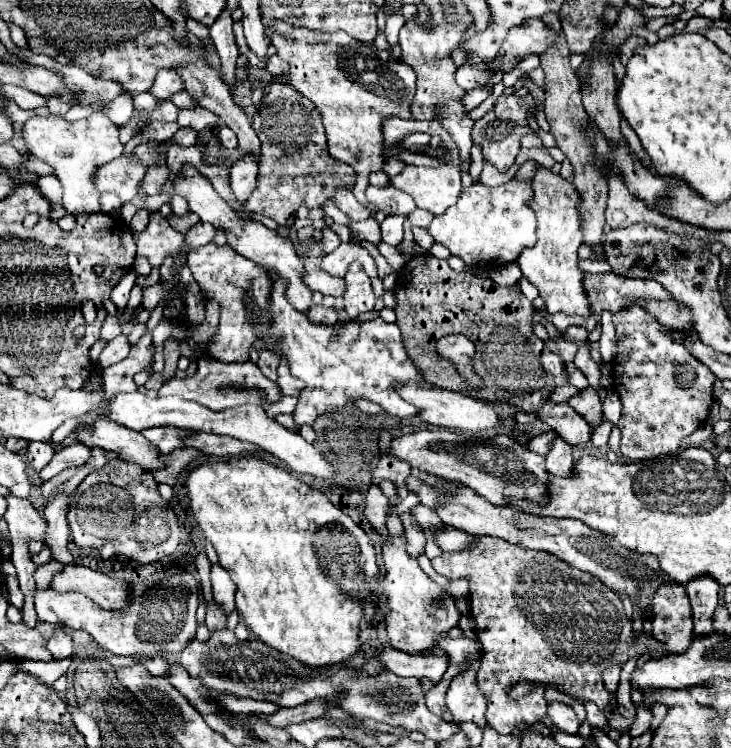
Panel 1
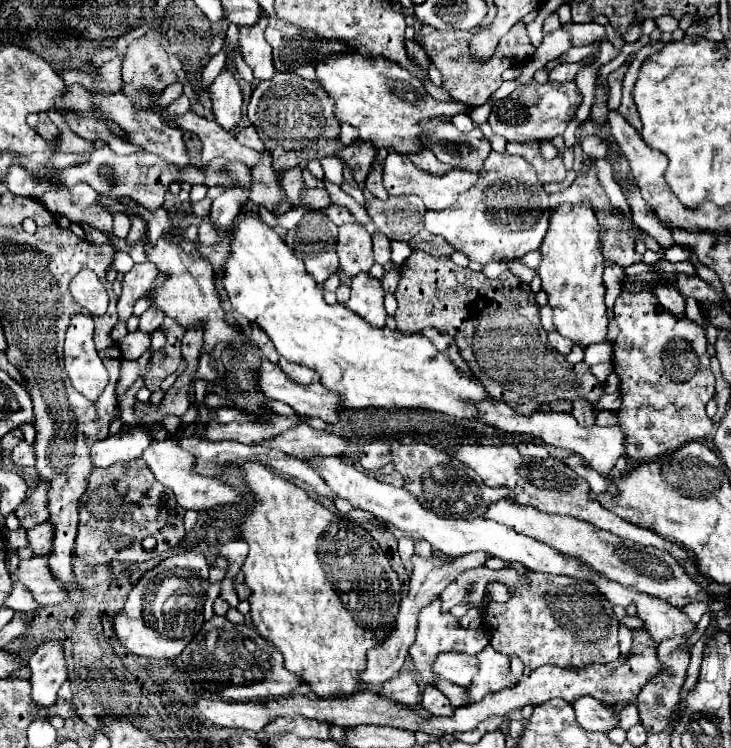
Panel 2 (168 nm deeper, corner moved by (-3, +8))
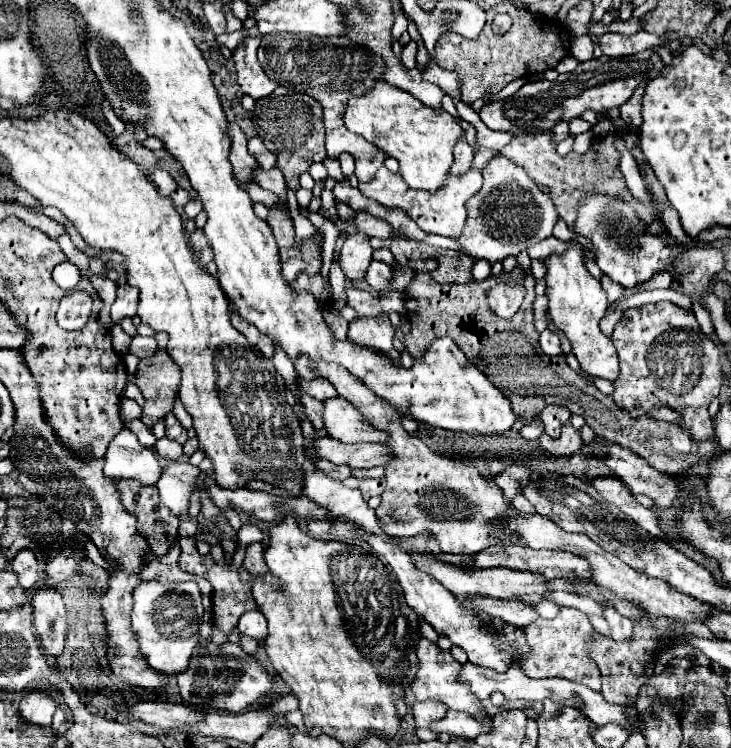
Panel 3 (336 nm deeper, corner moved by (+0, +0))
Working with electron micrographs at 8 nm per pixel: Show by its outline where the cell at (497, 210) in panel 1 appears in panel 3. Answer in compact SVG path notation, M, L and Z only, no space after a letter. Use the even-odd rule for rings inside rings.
M504 156L490 160L484 170L484 186L468 204L468 220L464 234L456 238L464 246L464 252L472 258L486 258L488 262L504 260L510 254L520 254L536 242L552 234L558 222L558 212L550 198L536 186L524 168L510 164Z

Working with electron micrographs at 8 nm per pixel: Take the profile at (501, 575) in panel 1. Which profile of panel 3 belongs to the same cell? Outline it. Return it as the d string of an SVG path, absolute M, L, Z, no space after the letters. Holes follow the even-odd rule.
M562 608L558 618L550 622L534 622L526 628L526 638L534 648L528 660L520 660L520 668L530 676L558 676L572 682L580 682L592 690L600 690L598 666L588 656L588 644L594 640L590 620L576 608Z

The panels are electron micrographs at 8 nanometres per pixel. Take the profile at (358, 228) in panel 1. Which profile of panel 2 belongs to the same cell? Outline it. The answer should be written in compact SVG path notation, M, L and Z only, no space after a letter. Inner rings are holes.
M383 232L373 234L373 252L375 252L375 262L381 266L389 266L391 262L391 240L383 236Z

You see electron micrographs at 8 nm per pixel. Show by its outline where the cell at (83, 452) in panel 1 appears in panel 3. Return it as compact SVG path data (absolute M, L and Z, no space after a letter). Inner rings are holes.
M124 428L112 442L110 448L104 456L104 472L106 476L112 478L126 478L126 480L136 480L146 486L156 486L160 474L162 474L162 464L160 458L154 454L154 450L148 450L142 446L128 428Z

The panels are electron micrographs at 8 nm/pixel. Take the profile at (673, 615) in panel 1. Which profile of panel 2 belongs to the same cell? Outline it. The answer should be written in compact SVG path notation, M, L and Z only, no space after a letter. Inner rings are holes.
M675 636L675 638L667 638L657 646L657 654L661 656L661 660L665 660L665 672L661 676L655 676L653 680L649 680L649 684L645 684L645 688L639 692L637 696L637 708L643 720L643 726L649 732L661 732L673 718L673 712L679 704L679 692L681 686L687 678L687 666L689 666L689 658L691 658L691 650L689 650L689 636Z

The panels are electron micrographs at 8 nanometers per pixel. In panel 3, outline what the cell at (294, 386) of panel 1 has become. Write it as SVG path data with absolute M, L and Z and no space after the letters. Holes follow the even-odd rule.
M300 378L300 386L302 386L310 396L314 396L316 400L328 400L328 398L338 396L336 388L334 388L326 378L318 378L318 380L302 380L302 378Z

